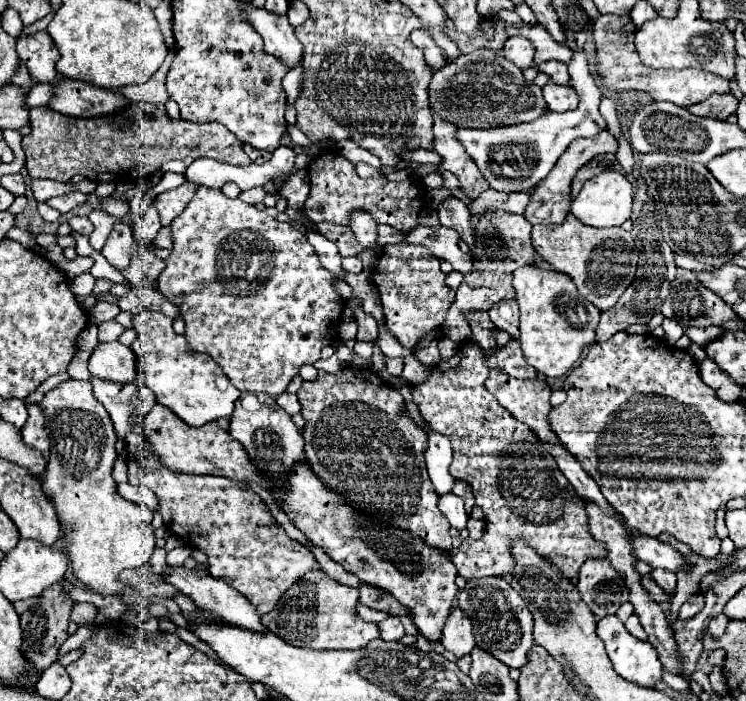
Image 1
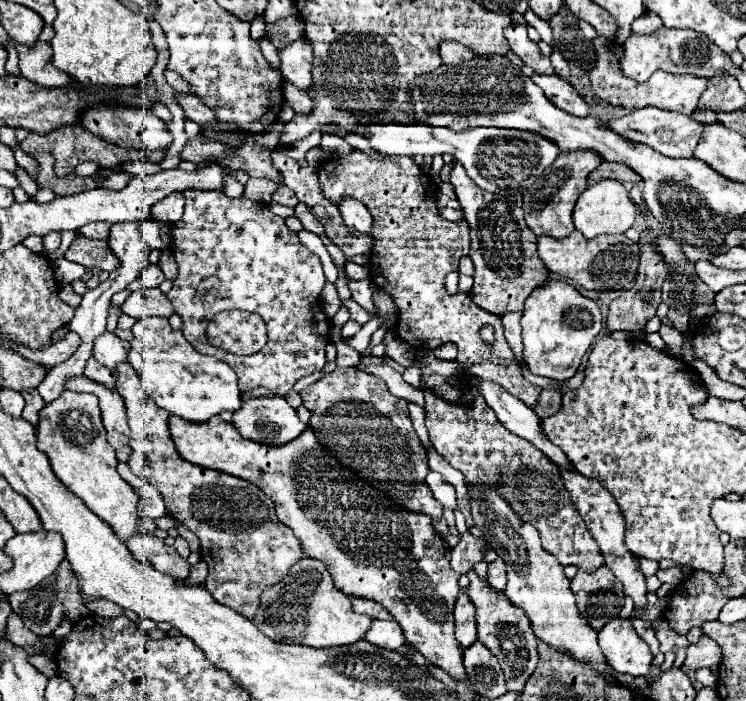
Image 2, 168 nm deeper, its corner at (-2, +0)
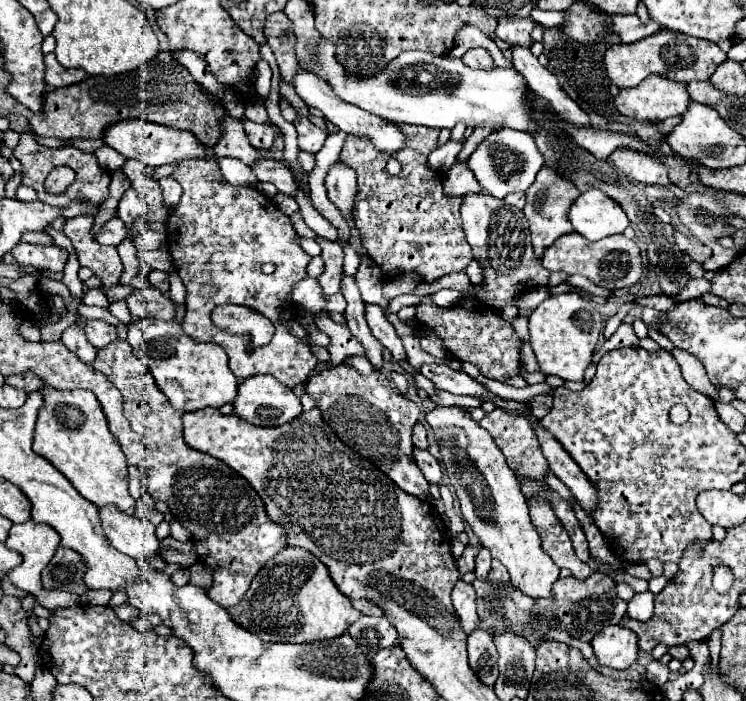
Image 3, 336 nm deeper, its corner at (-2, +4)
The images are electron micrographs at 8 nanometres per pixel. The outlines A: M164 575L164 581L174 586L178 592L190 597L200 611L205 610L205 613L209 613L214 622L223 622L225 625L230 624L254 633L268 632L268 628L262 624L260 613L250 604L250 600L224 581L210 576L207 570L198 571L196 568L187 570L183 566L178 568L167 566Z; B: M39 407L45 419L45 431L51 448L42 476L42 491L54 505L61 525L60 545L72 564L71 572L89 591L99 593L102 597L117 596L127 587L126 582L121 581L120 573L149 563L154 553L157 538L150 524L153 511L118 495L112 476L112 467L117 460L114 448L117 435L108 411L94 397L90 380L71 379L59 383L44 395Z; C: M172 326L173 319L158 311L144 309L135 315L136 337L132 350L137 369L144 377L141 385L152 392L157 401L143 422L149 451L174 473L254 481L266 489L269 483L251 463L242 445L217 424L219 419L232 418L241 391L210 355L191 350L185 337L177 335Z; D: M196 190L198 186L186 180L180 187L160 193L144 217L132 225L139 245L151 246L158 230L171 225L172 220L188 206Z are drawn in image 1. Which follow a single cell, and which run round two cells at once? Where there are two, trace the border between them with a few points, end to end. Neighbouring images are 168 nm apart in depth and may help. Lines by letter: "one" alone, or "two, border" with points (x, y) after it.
A: one
B: one
C: two, border (157, 403), (163, 404), (181, 420), (194, 427), (210, 421), (216, 422)
D: two, border (155, 200), (154, 206), (163, 225)

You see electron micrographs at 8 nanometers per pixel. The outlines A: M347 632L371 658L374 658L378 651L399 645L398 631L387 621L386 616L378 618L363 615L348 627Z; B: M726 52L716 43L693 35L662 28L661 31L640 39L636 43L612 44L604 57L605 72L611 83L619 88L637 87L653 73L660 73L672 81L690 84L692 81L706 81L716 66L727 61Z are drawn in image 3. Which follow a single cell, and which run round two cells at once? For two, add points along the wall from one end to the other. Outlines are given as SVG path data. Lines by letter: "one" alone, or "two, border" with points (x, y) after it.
A: one
B: one

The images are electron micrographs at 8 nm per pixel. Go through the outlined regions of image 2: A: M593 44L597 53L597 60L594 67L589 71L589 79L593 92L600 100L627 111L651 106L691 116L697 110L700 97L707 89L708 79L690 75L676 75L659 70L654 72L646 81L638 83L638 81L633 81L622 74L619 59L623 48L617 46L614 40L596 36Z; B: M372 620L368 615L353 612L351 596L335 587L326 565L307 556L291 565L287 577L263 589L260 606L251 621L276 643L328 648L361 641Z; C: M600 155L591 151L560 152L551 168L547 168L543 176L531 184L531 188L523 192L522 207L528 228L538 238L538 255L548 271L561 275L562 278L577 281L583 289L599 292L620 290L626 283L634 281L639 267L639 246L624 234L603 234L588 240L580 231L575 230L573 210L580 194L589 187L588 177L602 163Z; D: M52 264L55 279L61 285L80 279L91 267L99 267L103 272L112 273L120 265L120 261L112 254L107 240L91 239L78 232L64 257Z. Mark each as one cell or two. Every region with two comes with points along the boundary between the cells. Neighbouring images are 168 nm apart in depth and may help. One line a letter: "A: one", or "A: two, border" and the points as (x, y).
A: one
B: one
C: two, border (574, 230), (561, 239), (547, 235), (538, 238)
D: two, border (63, 257), (80, 264), (86, 270)

